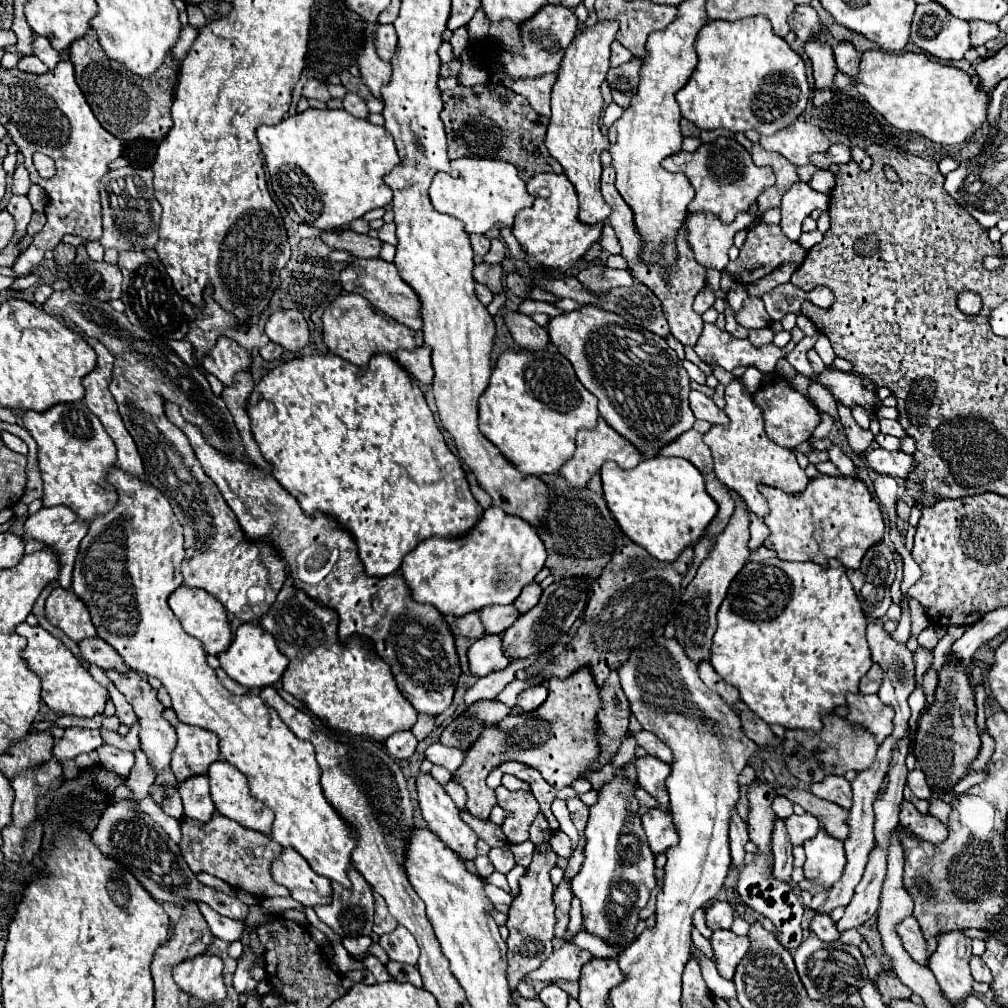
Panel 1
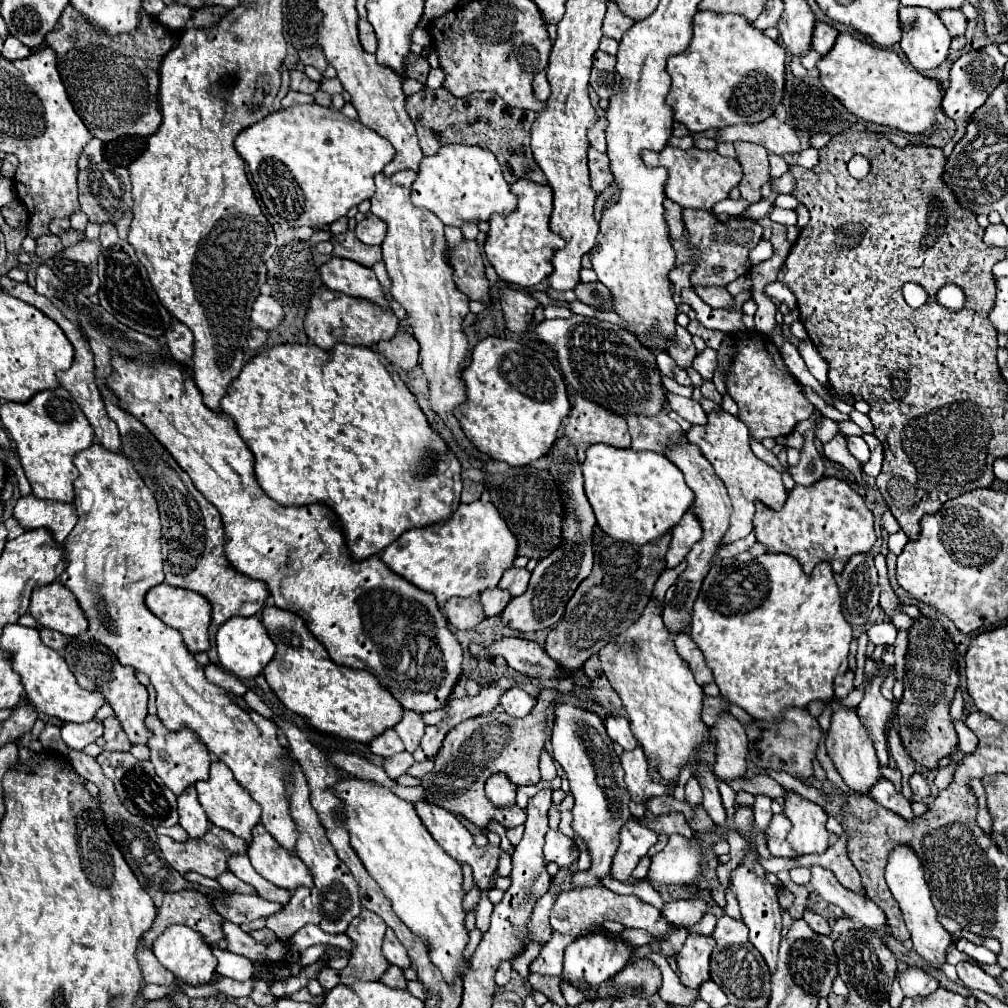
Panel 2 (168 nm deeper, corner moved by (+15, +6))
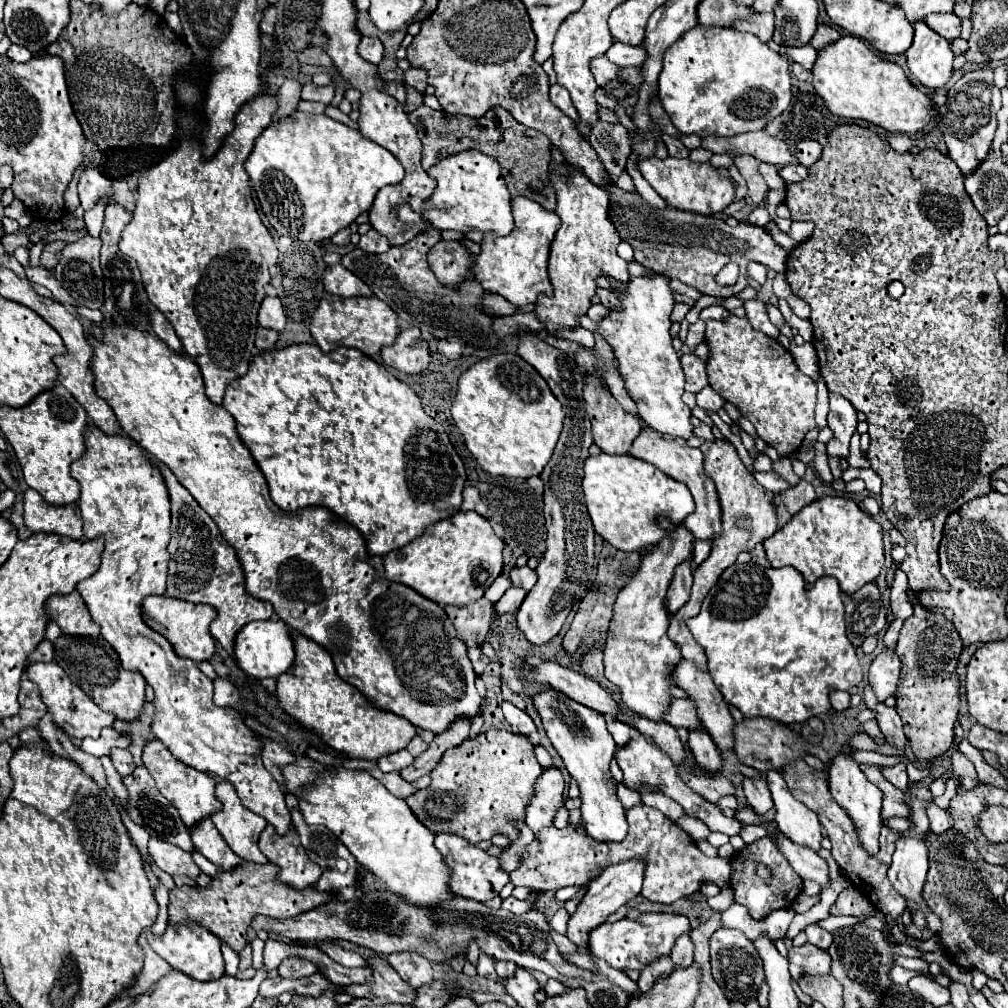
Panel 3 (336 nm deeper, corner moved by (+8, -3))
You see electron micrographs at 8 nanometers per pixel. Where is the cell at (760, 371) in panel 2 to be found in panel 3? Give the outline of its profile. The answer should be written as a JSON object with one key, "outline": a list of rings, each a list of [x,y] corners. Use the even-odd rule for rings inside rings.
{"outline":[[[725,318],[725,320],[709,320],[705,328],[705,344],[709,348],[709,360],[705,364],[709,384],[717,394],[721,394],[727,402],[735,404],[741,416],[745,416],[757,430],[757,436],[765,440],[767,446],[773,446],[781,458],[797,452],[801,448],[801,442],[805,434],[815,426],[815,398],[817,398],[817,386],[813,378],[805,376],[789,350],[785,350],[777,340],[765,336],[763,332],[755,330],[747,318]]]}

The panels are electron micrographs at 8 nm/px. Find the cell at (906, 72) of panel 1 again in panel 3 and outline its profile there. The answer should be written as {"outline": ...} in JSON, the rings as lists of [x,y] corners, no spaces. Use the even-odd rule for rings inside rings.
{"outline":[[[841,36],[839,40],[821,48],[811,74],[815,92],[835,116],[865,120],[891,134],[917,134],[931,120],[933,104],[929,96],[919,92],[907,80],[903,68],[875,56],[867,44],[855,36]]]}

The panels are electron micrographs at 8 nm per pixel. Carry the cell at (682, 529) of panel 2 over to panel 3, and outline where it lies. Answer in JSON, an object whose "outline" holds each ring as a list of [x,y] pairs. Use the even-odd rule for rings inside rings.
{"outline":[[[691,560],[683,562],[673,576],[673,582],[667,590],[667,612],[669,616],[673,616],[675,612],[679,612],[687,600],[689,600],[689,592],[691,592],[691,584],[693,584],[693,576],[691,576],[691,568],[689,568]]]}

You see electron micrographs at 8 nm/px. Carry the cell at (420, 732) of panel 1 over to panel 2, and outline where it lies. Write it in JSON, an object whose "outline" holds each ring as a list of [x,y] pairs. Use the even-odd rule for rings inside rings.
{"outline":[[[404,711],[402,721],[394,727],[394,731],[402,739],[406,751],[410,751],[410,753],[418,747],[422,735],[424,735],[424,729],[426,729],[426,723],[422,721],[422,715],[414,713],[414,711]]]}

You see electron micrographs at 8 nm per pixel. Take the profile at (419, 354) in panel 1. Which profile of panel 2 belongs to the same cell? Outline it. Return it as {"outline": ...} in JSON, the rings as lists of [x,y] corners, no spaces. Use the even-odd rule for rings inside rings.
{"outline":[[[398,331],[394,339],[378,343],[378,353],[404,371],[412,371],[418,365],[418,349],[418,341],[408,331]]]}

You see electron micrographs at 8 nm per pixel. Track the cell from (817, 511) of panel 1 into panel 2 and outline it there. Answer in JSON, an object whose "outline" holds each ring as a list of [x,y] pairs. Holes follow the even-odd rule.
{"outline":[[[824,477],[808,487],[796,485],[788,493],[788,499],[780,511],[756,501],[754,533],[756,539],[766,545],[768,553],[786,553],[796,557],[804,573],[812,573],[820,561],[830,561],[834,573],[840,573],[848,557],[866,553],[874,545],[876,533],[872,523],[872,511],[846,481],[838,477]]]}

